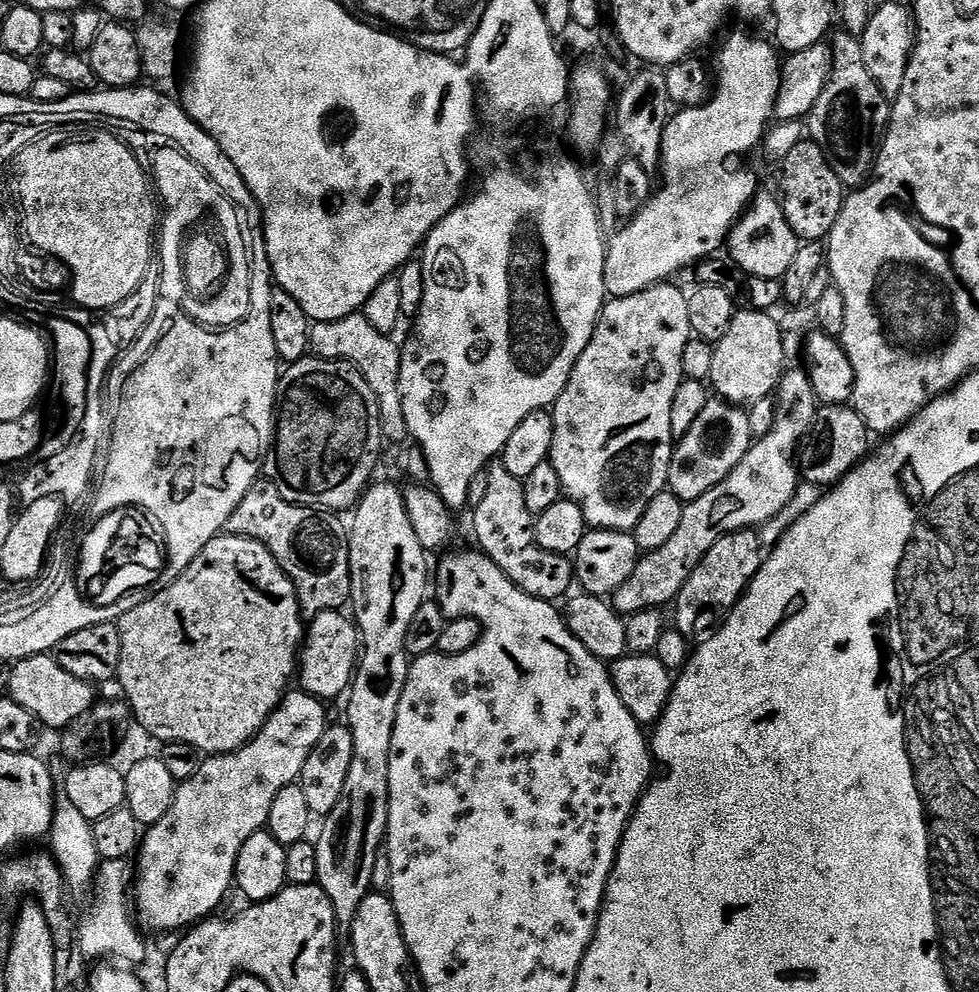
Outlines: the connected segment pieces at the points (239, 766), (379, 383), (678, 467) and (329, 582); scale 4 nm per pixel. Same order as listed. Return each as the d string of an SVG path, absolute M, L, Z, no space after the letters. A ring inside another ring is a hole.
M289 691L249 744L243 744L237 752L228 752L225 756L201 759L198 774L189 780L179 781L170 810L143 833L138 849L140 864L138 862L135 873L134 912L144 928L153 928L156 932L176 932L215 913L212 911L223 902L228 887L233 887L238 854L246 838L267 825L270 806L274 798L278 798L278 790L301 779L303 767L318 746L326 727L324 708L325 705L309 692Z
M357 314L338 318L334 322L313 323L311 325L310 352L311 355L319 356L321 360L343 360L344 363L350 364L360 371L362 378L366 378L366 386L370 386L370 390L374 390L385 441L389 445L400 446L409 439L409 435L408 423L402 414L402 394L400 393L402 348L392 339L393 337L389 333L374 330L374 326L370 326L367 316Z
M709 399L686 434L675 441L667 487L680 500L697 500L726 479L730 470L746 458L753 443L748 412L743 407L729 404L727 400Z
M261 478L246 492L246 498L234 510L228 519L227 535L245 536L262 542L274 554L278 566L294 582L296 597L300 603L301 613L311 618L323 612L343 609L352 598L352 571L350 570L350 550L348 549L349 529L340 521L339 515L319 508L304 508L300 504L291 504L282 498L278 486L271 479Z

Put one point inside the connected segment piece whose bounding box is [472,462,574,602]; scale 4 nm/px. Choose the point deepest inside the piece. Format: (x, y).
(506, 531)

